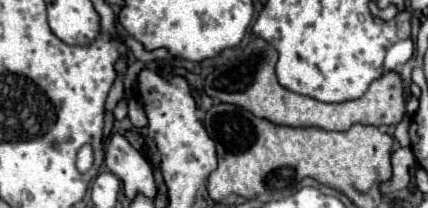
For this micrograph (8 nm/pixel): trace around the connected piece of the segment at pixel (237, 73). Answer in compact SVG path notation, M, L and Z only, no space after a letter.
M254 37L244 51L240 51L236 57L232 55L230 61L224 61L220 67L216 67L214 73L210 73L204 81L204 91L210 97L218 97L224 103L234 103L256 117L264 117L276 125L290 125L290 127L320 127L326 131L346 131L354 123L364 125L396 125L406 115L406 101L404 101L404 87L402 77L396 71L386 71L382 77L372 81L368 87L368 93L356 101L344 101L340 105L322 103L312 97L304 97L300 93L292 93L290 89L284 89L276 81L274 63L278 61L278 53L268 41Z

